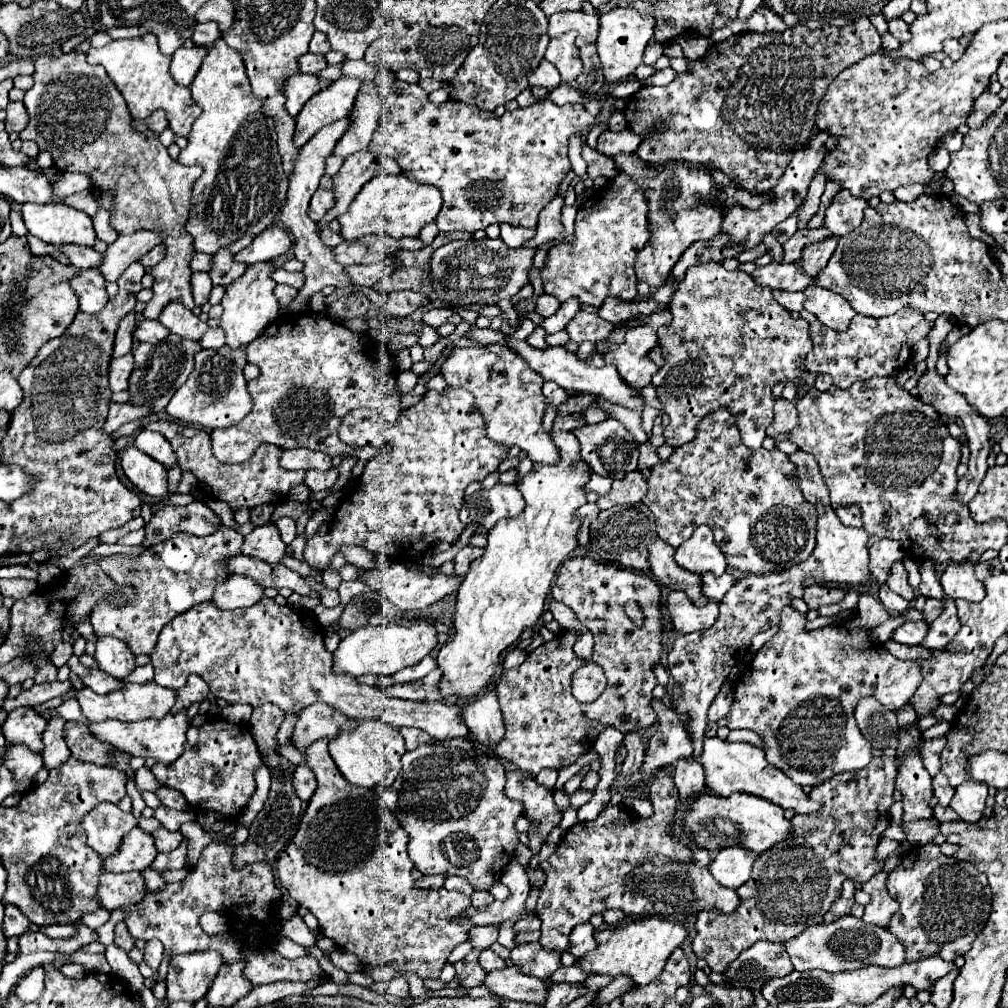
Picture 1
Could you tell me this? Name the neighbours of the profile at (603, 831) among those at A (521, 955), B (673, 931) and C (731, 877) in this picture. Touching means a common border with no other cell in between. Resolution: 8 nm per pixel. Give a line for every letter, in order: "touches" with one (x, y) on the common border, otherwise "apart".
A: touches (548, 948)
B: touches (656, 915)
C: touches (719, 882)

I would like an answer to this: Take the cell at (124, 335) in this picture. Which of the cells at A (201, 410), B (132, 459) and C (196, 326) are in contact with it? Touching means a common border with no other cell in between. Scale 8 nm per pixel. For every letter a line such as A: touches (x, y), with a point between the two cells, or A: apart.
A: apart
B: apart
C: apart

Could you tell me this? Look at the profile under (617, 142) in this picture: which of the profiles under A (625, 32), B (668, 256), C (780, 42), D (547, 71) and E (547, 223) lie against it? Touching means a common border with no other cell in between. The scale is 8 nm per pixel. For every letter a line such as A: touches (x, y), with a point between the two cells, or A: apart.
A: apart
B: touches (623, 153)
C: touches (636, 135)
D: apart
E: apart

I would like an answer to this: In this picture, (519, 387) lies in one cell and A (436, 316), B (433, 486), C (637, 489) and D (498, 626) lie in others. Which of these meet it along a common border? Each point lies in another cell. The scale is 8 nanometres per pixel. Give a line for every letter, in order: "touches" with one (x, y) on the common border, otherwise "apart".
A: apart
B: touches (480, 415)
C: apart
D: touches (557, 448)

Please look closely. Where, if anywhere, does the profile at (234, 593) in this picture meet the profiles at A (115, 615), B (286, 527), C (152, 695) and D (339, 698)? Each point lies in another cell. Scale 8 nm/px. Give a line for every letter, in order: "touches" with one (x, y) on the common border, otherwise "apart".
A: touches (217, 586)
B: apart
C: apart
D: touches (236, 608)

